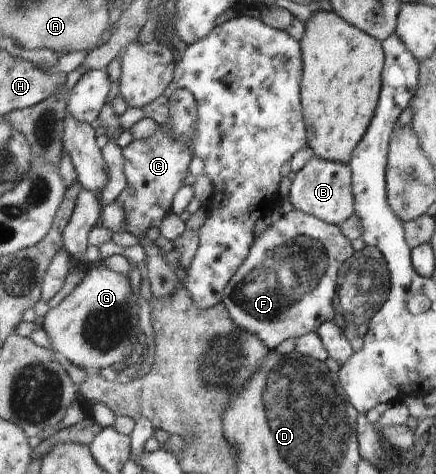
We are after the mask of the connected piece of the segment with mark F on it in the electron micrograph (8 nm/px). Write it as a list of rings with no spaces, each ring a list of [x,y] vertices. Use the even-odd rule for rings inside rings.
[[[294,209],[283,214],[270,228],[259,230],[256,242],[252,243],[252,259],[244,263],[228,285],[223,303],[244,331],[256,335],[268,349],[275,349],[287,339],[316,333],[325,322],[335,317],[334,300],[339,271],[353,254],[355,251],[351,242],[342,235],[338,226]]]

